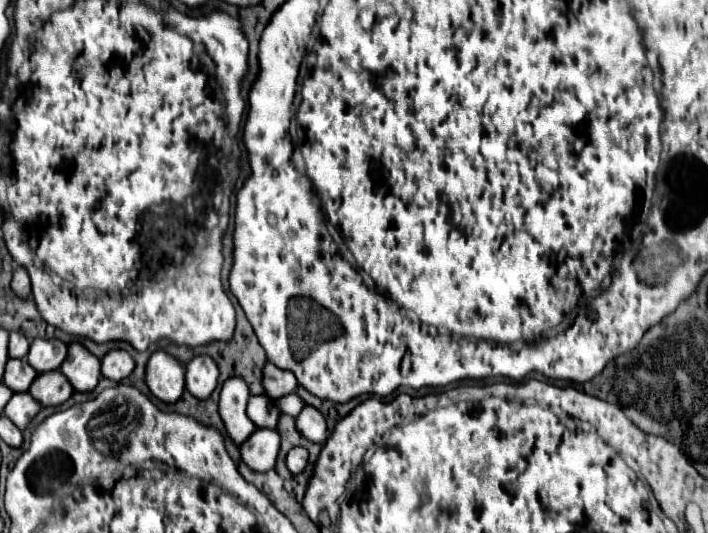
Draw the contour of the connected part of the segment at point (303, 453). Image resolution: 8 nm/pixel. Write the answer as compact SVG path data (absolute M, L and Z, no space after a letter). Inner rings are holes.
M294 447L294 449L290 449L290 453L288 453L288 457L286 457L286 467L288 467L294 475L298 475L298 473L302 473L302 471L306 469L306 465L308 465L308 451L306 451L304 447Z

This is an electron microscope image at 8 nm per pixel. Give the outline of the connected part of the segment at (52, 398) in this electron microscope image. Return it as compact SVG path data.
M46 371L46 375L38 375L30 385L30 395L42 405L60 405L72 395L72 391L74 389L62 371Z

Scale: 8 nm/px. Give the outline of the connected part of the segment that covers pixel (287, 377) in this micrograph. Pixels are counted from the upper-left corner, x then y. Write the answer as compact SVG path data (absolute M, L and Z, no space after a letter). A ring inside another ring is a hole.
M266 363L264 367L264 389L266 395L272 399L280 399L284 395L290 395L298 387L298 381L292 371L282 371L280 367Z

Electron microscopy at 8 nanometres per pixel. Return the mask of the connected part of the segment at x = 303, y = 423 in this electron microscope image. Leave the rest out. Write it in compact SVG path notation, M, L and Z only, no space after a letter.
M306 405L306 407L302 409L302 413L296 417L296 427L298 427L298 431L300 431L306 439L310 439L310 441L314 441L314 443L324 445L326 439L328 439L326 419L324 419L324 415L322 415L316 407Z

